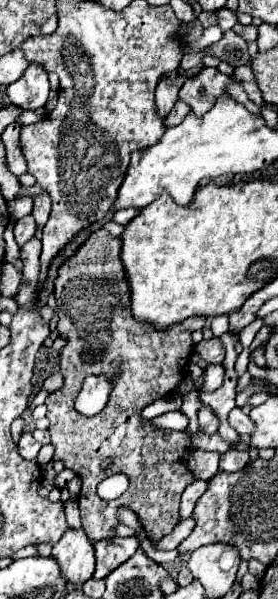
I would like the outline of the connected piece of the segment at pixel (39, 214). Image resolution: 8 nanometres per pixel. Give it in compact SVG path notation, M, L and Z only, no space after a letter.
M42 193L42 195L38 195L38 197L34 199L32 215L34 215L34 219L36 219L36 227L42 229L42 227L46 225L48 217L50 217L50 197L48 197L46 193Z

